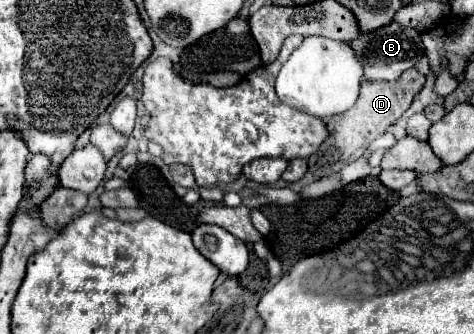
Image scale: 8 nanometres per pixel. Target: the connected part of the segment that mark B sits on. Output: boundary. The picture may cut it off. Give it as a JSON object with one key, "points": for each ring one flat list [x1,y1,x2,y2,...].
{"points":[[389,23,371,33,361,33,355,41,349,43,349,47,355,51,355,57,359,57,363,63,365,81,395,81,403,71,415,67,425,55,419,37,421,35,415,29]]}

